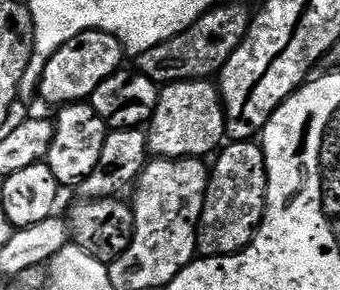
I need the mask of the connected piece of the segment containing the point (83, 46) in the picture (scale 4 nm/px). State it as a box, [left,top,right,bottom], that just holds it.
[38,32,125,106]

